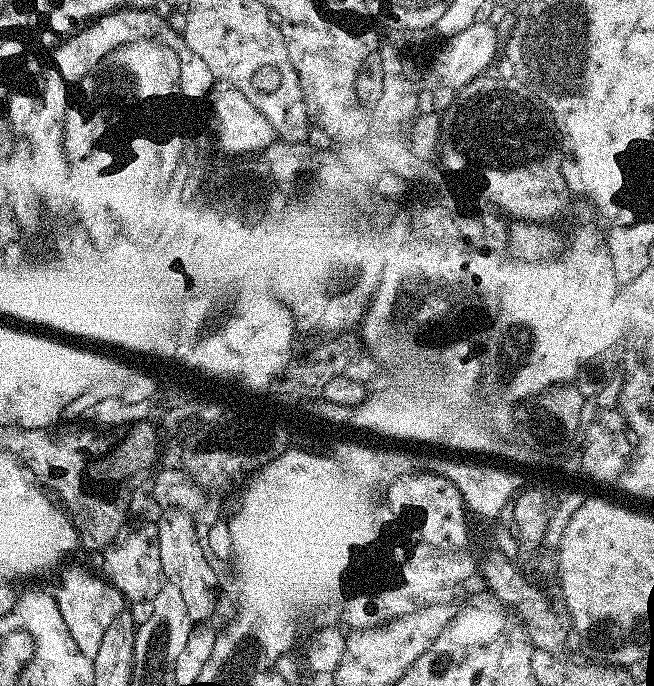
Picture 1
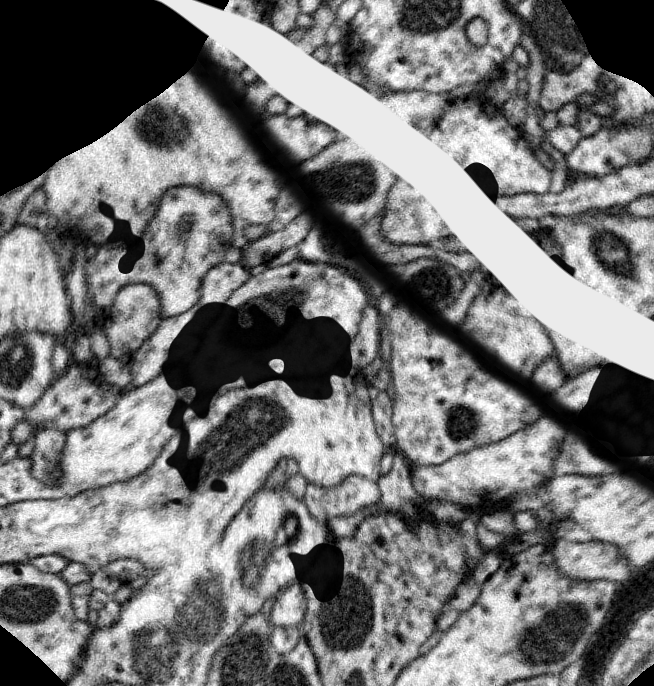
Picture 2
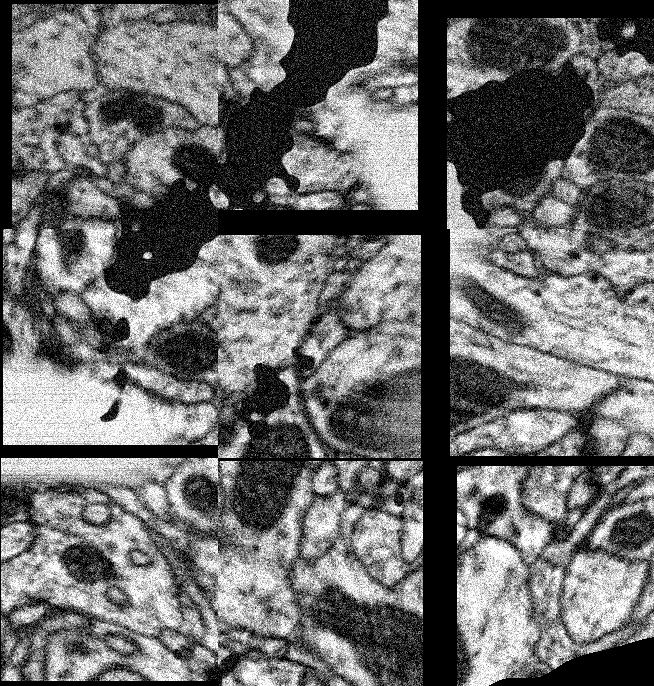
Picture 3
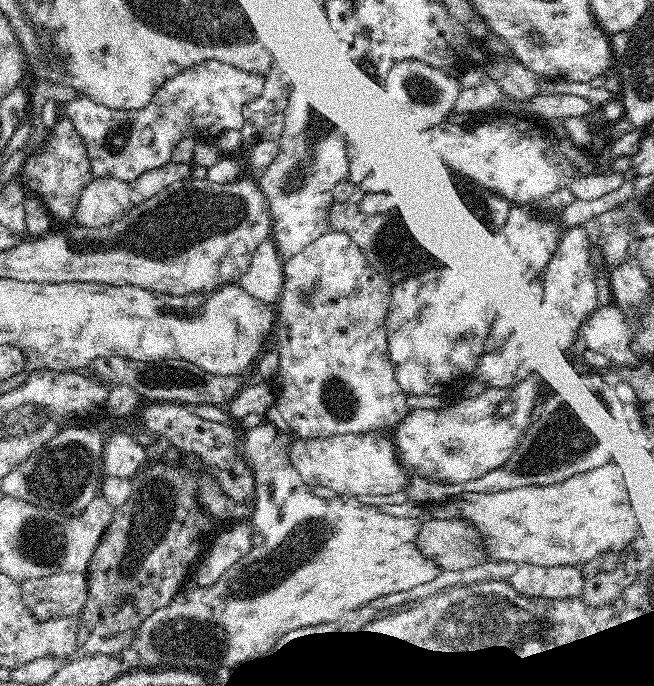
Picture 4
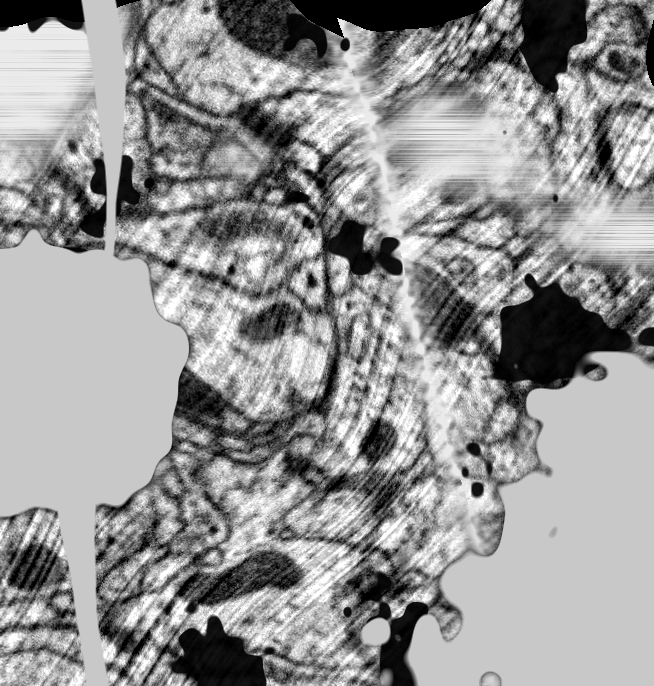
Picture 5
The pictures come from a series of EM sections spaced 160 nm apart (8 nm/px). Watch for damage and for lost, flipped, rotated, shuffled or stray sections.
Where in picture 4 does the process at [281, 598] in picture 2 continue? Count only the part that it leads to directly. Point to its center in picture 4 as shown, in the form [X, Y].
[122, 454]

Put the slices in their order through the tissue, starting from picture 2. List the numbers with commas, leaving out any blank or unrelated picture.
2, 3, 4, 5, 1

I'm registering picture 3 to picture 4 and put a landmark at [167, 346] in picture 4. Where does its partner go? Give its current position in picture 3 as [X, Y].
[475, 276]

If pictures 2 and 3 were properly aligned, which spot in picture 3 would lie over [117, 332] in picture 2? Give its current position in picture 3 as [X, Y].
[554, 492]

